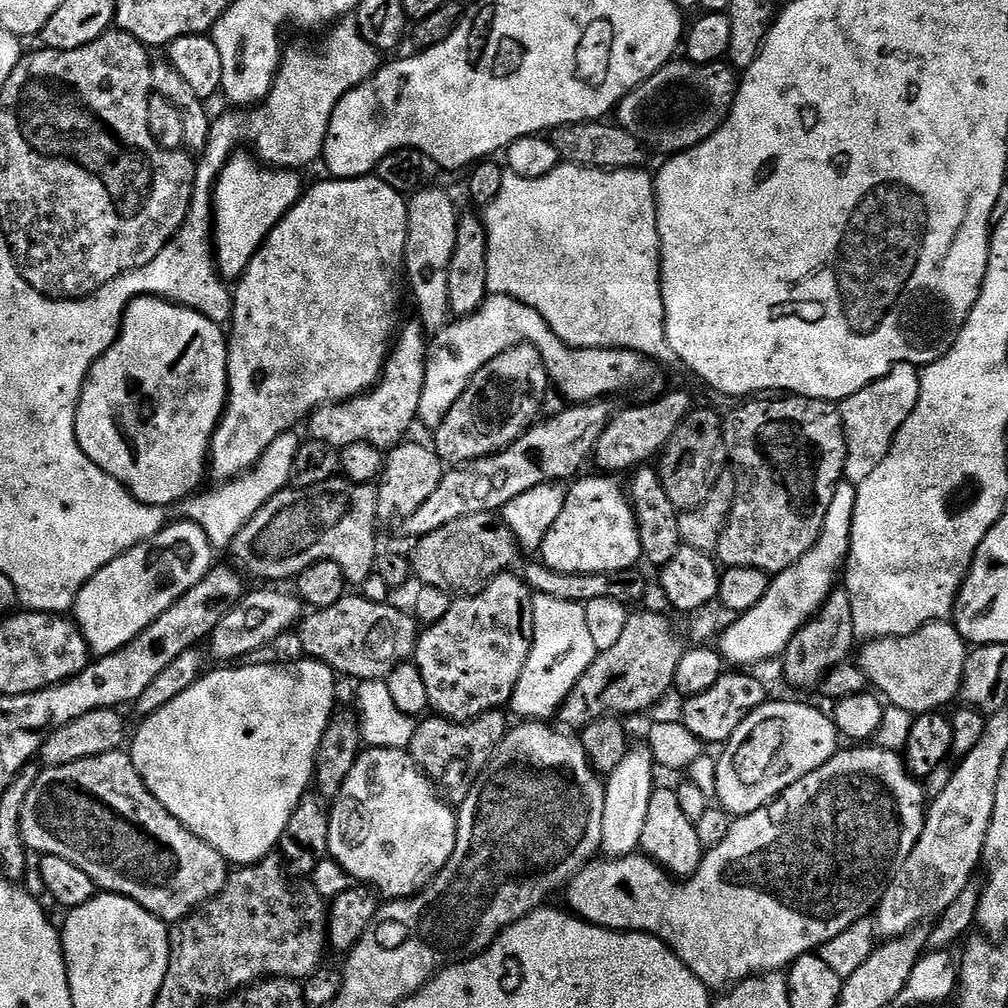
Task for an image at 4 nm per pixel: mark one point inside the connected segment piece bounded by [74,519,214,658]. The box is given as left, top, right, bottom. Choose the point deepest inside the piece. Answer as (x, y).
(114, 606)

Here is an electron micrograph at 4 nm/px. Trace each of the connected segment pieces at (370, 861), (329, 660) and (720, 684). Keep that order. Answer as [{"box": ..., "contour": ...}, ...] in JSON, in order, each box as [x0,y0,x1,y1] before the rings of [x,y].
[{"box":[328,748,457,901],"contour":[[[368,748],[354,762],[342,790],[330,804],[328,856],[344,868],[353,881],[371,886],[385,901],[406,900],[421,892],[446,866],[456,845],[457,813],[453,805],[421,772],[412,753],[402,748]]]},{"box":[298,594,418,682],"contour":[[[345,594],[334,606],[309,611],[301,619],[298,633],[303,655],[320,660],[341,677],[353,676],[356,682],[386,681],[396,667],[413,659],[418,625],[411,611],[403,612],[392,602],[379,604],[368,601],[364,595],[352,595]]]},{"box":[682,670,770,746],"contour":[[[728,670],[706,694],[689,696],[683,701],[684,716],[682,722],[690,734],[694,734],[705,745],[717,744],[723,746],[728,739],[746,722],[746,718],[754,711],[761,708],[769,699],[770,693],[764,689],[764,684],[756,676],[747,676],[744,670]]]}]

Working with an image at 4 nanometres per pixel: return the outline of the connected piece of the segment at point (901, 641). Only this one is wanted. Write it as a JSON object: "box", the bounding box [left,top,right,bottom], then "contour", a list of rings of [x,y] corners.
{"box":[858,623,970,714],"contour":[[[955,623],[927,624],[909,636],[887,636],[881,640],[869,640],[863,647],[858,657],[859,666],[868,675],[869,685],[889,705],[901,707],[913,714],[923,714],[943,709],[943,704],[957,699],[970,648],[958,634]]]}

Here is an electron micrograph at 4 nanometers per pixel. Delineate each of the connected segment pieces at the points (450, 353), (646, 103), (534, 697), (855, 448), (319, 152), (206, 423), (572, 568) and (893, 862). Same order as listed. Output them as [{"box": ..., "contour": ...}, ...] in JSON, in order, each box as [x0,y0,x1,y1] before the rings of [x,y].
[{"box":[418,294,660,430],"contour":[[[492,294],[476,312],[453,319],[431,337],[422,402],[418,402],[419,423],[424,423],[428,430],[436,429],[454,402],[462,398],[472,376],[478,374],[486,362],[519,344],[532,344],[539,350],[555,391],[557,388],[572,404],[590,404],[593,400],[612,398],[615,392],[624,392],[627,388],[644,388],[660,376],[657,361],[640,352],[625,348],[572,348],[550,330],[538,310],[509,296]]]},{"box":[614,62,738,154],"contour":[[[669,62],[656,71],[649,80],[642,82],[626,98],[622,98],[614,109],[615,123],[634,134],[649,149],[657,148],[663,154],[685,152],[698,146],[706,138],[710,138],[719,130],[732,112],[736,101],[738,72],[731,64],[694,64]]]},{"box":[510,595,598,721],"contour":[[[533,595],[532,609],[534,610],[534,638],[530,658],[526,658],[526,666],[522,670],[522,678],[518,678],[518,686],[510,701],[510,708],[525,721],[547,721],[557,715],[558,709],[565,698],[574,690],[578,678],[594,663],[598,655],[594,641],[590,638],[590,629],[586,626],[584,605],[558,602],[549,596]]]},{"box":[838,364,920,485],"contour":[[[896,364],[881,380],[867,384],[858,394],[839,401],[838,407],[844,441],[846,442],[846,462],[844,480],[849,484],[860,485],[882,466],[882,458],[888,456],[898,430],[910,418],[914,406],[920,400],[920,372],[914,364]]]},{"box":[248,19,382,170],"contour":[[[341,19],[327,29],[326,35],[320,52],[304,44],[292,44],[289,48],[287,45],[268,97],[255,110],[249,111],[252,113],[248,116],[248,132],[256,143],[255,151],[264,152],[263,159],[274,161],[275,167],[300,170],[303,164],[312,164],[315,160],[317,163],[323,157],[330,118],[338,102],[382,67],[381,53],[362,38],[355,19]]]},{"box":[76,296,228,509],"contour":[[[137,296],[124,311],[124,321],[114,346],[110,346],[110,350],[106,350],[106,354],[102,354],[102,358],[98,358],[94,362],[94,366],[90,366],[90,374],[82,386],[82,394],[76,407],[76,437],[84,453],[98,467],[106,470],[106,474],[118,478],[118,482],[122,482],[122,486],[126,486],[126,490],[130,494],[134,494],[134,498],[138,498],[138,502],[167,509],[169,507],[168,504],[177,503],[176,505],[179,505],[187,500],[203,485],[200,483],[203,482],[204,476],[206,480],[206,473],[210,468],[212,435],[222,418],[224,407],[227,404],[228,336],[225,329],[210,318],[203,316],[201,312],[195,312],[193,308],[182,304],[174,304],[172,301],[158,296]]]},{"box":[540,475,641,572],"contour":[[[595,475],[585,480],[577,479],[571,485],[573,488],[567,489],[568,497],[562,506],[562,514],[558,514],[558,522],[550,526],[550,534],[546,534],[540,548],[542,563],[556,572],[626,572],[635,569],[639,565],[636,563],[641,563],[640,531],[625,489],[620,489],[611,475]]]},{"box":[567,746,926,990],"contour":[[[848,746],[845,752],[844,749],[837,751],[835,756],[818,766],[814,774],[806,774],[806,778],[794,782],[794,786],[777,796],[768,807],[754,810],[749,816],[733,819],[730,834],[726,834],[726,838],[722,838],[718,846],[705,851],[704,860],[693,876],[681,880],[673,878],[649,856],[643,854],[596,858],[585,864],[580,873],[568,881],[567,907],[581,920],[587,920],[600,928],[610,928],[614,932],[647,932],[649,936],[659,936],[708,989],[724,990],[749,976],[787,969],[800,956],[815,953],[823,944],[830,942],[830,938],[838,938],[838,934],[842,934],[846,926],[854,926],[854,922],[871,917],[880,903],[884,889],[888,887],[889,880],[899,870],[904,857],[910,854],[910,850],[914,850],[924,829],[925,815],[926,793],[923,783],[908,771],[908,765],[899,751],[888,752],[877,746]]]}]

